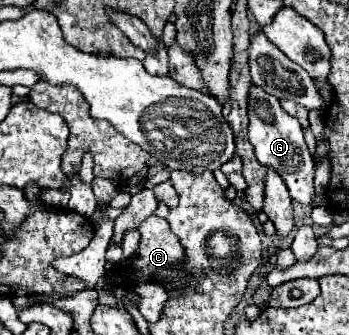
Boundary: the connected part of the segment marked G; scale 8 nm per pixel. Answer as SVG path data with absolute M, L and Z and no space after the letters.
M250 86L248 94L248 138L254 146L254 154L260 164L274 168L286 182L290 196L304 204L312 206L314 200L314 160L306 148L302 128L298 120L294 120L290 114L286 114L280 106L280 100L268 92L264 92L260 86Z

